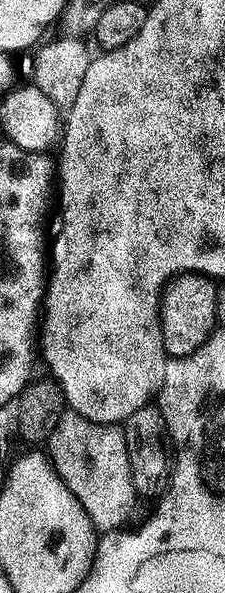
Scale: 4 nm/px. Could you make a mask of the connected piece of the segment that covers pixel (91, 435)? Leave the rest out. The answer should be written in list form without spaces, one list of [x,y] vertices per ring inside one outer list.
[[[68,408],[63,411],[61,420],[57,420],[57,428],[47,437],[45,449],[65,488],[77,496],[96,531],[115,532],[128,525],[127,517],[137,503],[137,495],[129,468],[127,441],[118,425],[94,422]]]

